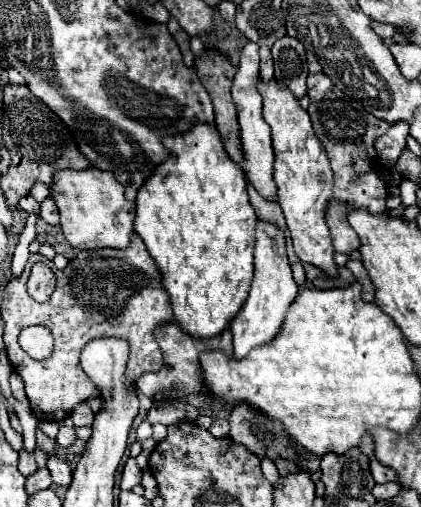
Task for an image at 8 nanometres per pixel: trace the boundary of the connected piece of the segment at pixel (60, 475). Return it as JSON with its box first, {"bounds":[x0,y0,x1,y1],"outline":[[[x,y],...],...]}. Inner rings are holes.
{"bounds":[46,455,72,487],"outline":[[[52,455],[52,457],[48,457],[46,467],[48,467],[48,471],[52,475],[52,481],[56,485],[62,485],[62,487],[68,487],[70,485],[70,481],[72,481],[72,477],[70,477],[72,475],[72,469],[70,469],[70,465],[64,459]]]}

